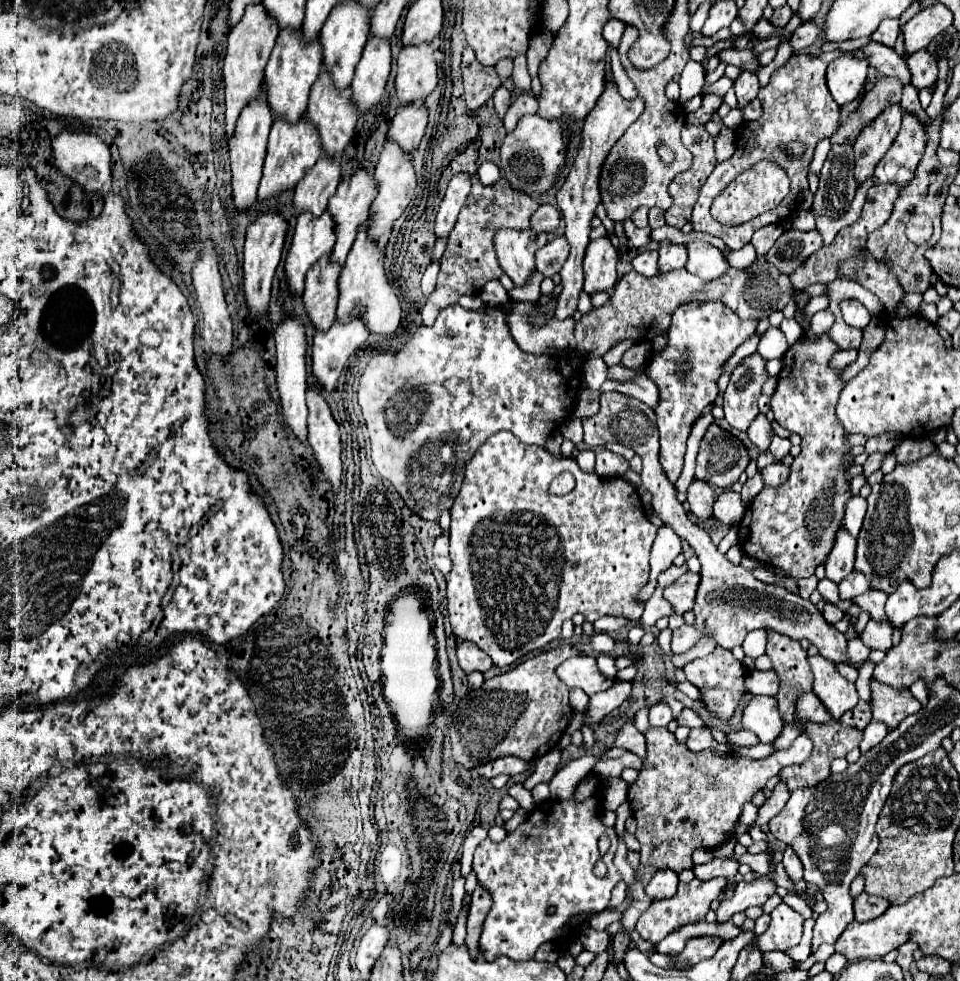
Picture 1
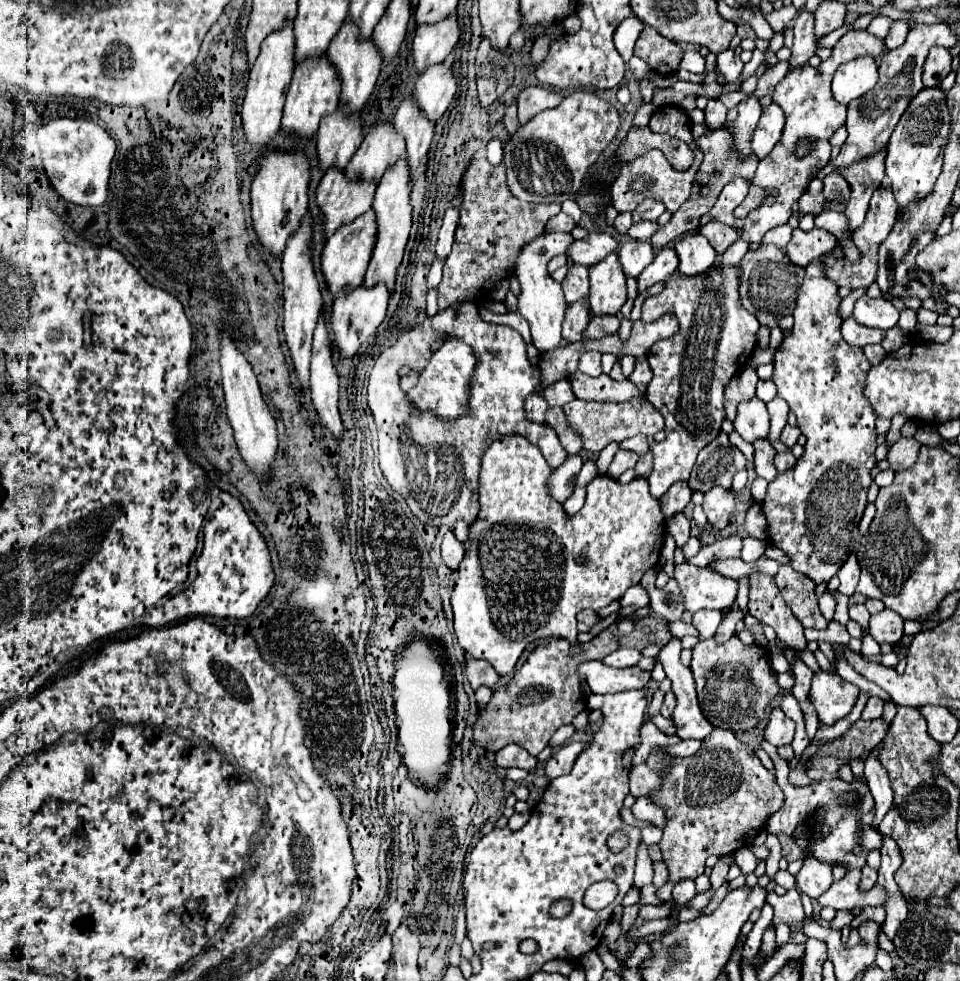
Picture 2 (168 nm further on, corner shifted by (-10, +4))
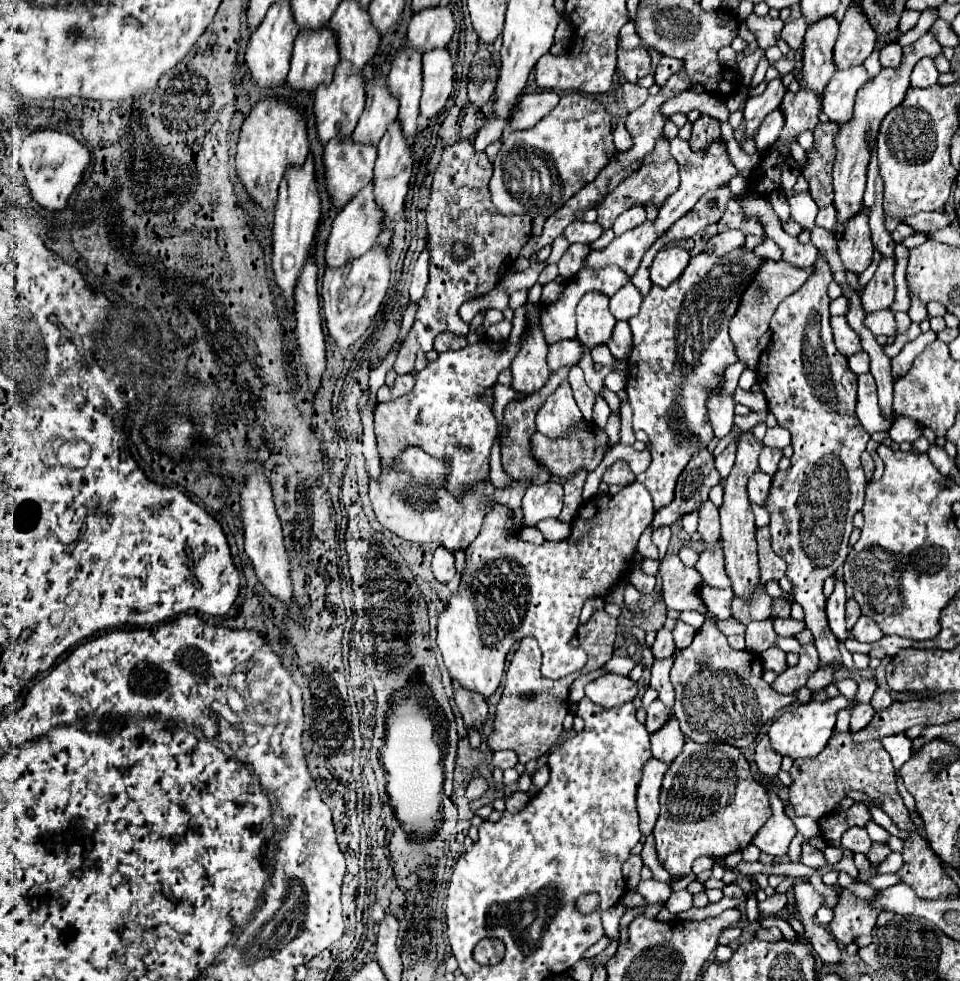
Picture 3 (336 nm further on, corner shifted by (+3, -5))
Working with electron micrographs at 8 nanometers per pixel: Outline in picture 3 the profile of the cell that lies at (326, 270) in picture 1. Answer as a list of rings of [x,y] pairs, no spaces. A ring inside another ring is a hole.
[[[371,184],[367,188],[363,188],[333,220],[333,228],[331,228],[331,234],[327,238],[327,246],[325,246],[325,268],[339,268],[343,266],[345,262],[351,262],[353,258],[359,258],[363,256],[365,252],[369,252],[375,242],[377,242],[377,236],[381,232],[381,210],[377,208],[375,204],[375,198],[373,198],[373,190],[371,190]]]

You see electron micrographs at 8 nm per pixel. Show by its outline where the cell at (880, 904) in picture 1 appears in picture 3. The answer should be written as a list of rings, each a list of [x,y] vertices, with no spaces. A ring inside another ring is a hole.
[[[803,843],[802,845],[800,862],[812,868],[822,868],[827,865],[823,851],[814,848],[809,843]]]

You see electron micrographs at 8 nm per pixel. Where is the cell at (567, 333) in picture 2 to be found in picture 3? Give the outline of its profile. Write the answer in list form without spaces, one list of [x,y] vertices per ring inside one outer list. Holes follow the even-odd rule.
[[[563,340],[563,342],[555,342],[549,346],[549,356],[547,356],[547,364],[549,370],[555,372],[561,366],[573,366],[581,360],[581,344],[575,340]]]

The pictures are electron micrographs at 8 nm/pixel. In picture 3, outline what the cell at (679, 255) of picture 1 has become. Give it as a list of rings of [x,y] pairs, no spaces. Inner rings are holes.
[[[627,282],[615,296],[611,296],[611,306],[609,308],[611,308],[611,312],[617,320],[629,320],[635,314],[639,314],[641,302],[643,302],[643,296],[637,290],[637,286]]]

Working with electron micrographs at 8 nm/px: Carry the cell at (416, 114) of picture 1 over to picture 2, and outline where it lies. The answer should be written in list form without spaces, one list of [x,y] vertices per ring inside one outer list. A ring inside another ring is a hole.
[[[446,63],[426,67],[416,79],[414,99],[434,123],[444,115],[456,95],[456,77]]]

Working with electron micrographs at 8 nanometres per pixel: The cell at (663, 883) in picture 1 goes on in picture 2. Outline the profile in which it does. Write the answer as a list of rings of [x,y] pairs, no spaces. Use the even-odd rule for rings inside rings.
[[[690,879],[678,881],[672,895],[674,895],[674,899],[676,899],[680,905],[686,905],[688,901],[692,901],[692,899],[696,897],[696,885],[694,885],[694,881],[690,881]]]

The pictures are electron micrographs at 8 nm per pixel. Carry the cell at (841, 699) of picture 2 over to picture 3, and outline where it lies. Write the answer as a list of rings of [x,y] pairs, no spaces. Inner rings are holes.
[[[837,696],[837,698],[829,698],[825,702],[809,700],[807,704],[799,704],[799,706],[789,708],[779,718],[775,718],[773,724],[767,730],[767,734],[771,738],[771,746],[779,754],[791,756],[791,758],[811,758],[811,756],[817,756],[827,746],[827,740],[833,736],[831,732],[835,728],[837,712],[841,708],[847,708],[847,706],[849,706],[847,698]]]

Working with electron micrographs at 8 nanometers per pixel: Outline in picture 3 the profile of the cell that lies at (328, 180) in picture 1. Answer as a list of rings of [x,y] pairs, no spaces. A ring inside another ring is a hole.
[[[339,62],[335,68],[335,76],[333,82],[329,86],[319,86],[315,90],[315,104],[313,104],[313,112],[315,112],[315,124],[317,124],[317,138],[319,142],[325,146],[329,140],[333,138],[349,138],[351,132],[355,130],[359,116],[363,112],[365,106],[365,86],[363,86],[363,76],[359,72],[355,72],[351,68],[351,64],[347,62]]]

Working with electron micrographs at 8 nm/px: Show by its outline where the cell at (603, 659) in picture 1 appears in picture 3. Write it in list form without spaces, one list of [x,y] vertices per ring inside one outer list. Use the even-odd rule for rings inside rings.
[[[613,656],[607,664],[605,664],[605,668],[603,668],[603,672],[605,674],[621,674],[621,676],[627,676],[629,674],[629,670],[635,666],[635,660],[633,658],[629,658],[629,656]]]

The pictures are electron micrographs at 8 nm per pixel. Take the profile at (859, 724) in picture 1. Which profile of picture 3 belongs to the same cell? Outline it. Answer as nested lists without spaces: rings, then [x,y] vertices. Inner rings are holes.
[[[857,704],[851,712],[851,732],[865,728],[871,722],[873,714],[875,714],[875,710],[871,708],[871,704]]]

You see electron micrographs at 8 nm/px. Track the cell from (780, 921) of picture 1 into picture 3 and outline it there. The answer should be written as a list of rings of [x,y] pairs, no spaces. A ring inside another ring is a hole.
[[[773,894],[765,902],[759,902],[759,912],[763,916],[777,916],[785,908],[785,904],[787,904],[785,894]]]

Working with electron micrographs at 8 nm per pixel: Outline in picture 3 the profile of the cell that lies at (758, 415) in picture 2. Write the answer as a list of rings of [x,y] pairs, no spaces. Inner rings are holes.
[[[733,428],[733,430],[735,430],[735,436],[733,436],[731,444],[729,444],[719,456],[715,456],[715,468],[717,468],[719,474],[721,474],[721,482],[729,476],[729,472],[731,472],[731,468],[733,468],[733,464],[735,464],[735,448],[739,446],[739,436],[743,434],[739,428]]]

